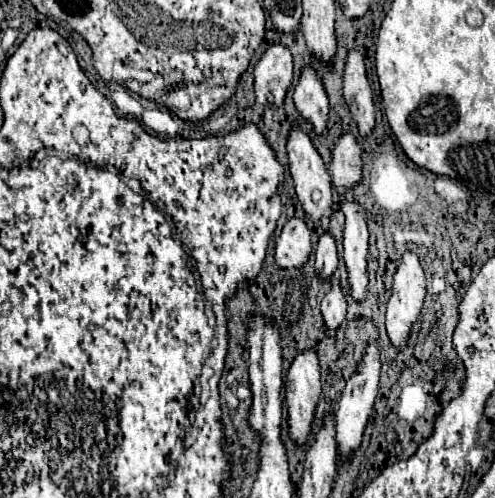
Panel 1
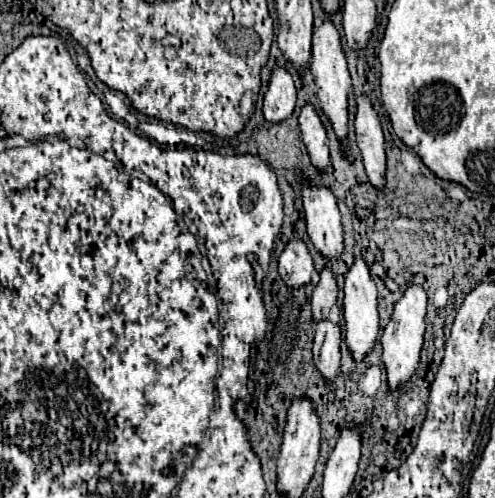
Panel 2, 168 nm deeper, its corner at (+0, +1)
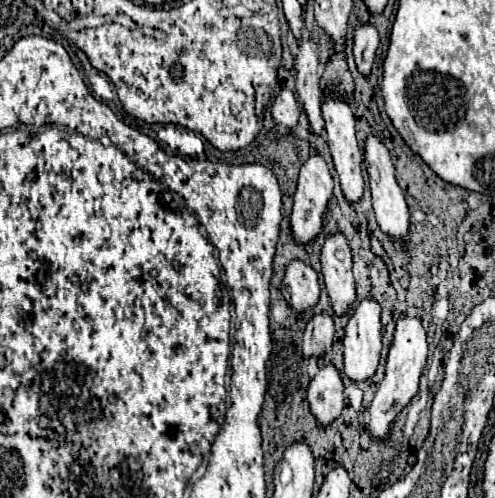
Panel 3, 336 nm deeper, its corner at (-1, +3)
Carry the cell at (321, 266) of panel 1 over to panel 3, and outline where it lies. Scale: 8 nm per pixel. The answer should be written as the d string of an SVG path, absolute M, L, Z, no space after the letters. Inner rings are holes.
M317 314L311 318L303 332L303 354L309 358L323 358L331 352L333 344L333 318L329 314Z

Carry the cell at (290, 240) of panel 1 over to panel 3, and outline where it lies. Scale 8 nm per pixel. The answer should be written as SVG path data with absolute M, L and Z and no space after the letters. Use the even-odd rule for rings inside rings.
M291 260L281 288L281 294L287 300L289 308L297 314L315 308L315 304L319 302L319 292L321 286L317 280L317 272L301 260Z

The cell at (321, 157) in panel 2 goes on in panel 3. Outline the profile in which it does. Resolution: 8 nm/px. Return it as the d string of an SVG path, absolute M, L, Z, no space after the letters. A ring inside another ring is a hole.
M311 154L311 158L303 164L303 168L299 172L297 190L295 190L295 196L293 196L291 232L293 232L293 240L297 244L307 246L323 232L323 224L325 224L325 216L327 216L327 206L329 206L331 194L333 194L333 178L329 174L327 164L319 154Z

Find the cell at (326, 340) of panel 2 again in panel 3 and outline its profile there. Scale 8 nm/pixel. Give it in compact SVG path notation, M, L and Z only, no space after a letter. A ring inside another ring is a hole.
M327 364L311 380L307 390L309 410L321 428L329 426L343 412L343 382L333 364Z

